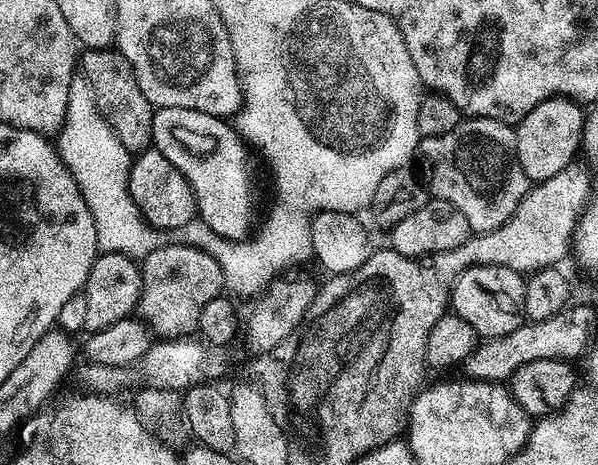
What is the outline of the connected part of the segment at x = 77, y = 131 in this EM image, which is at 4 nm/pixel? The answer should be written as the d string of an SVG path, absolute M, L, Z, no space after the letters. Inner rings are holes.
M80 75L74 76L71 83L65 125L61 128L59 140L61 159L75 179L91 211L91 219L95 219L98 250L103 253L122 253L134 259L146 257L158 244L159 233L145 224L140 209L129 194L131 155L98 113L93 89Z

